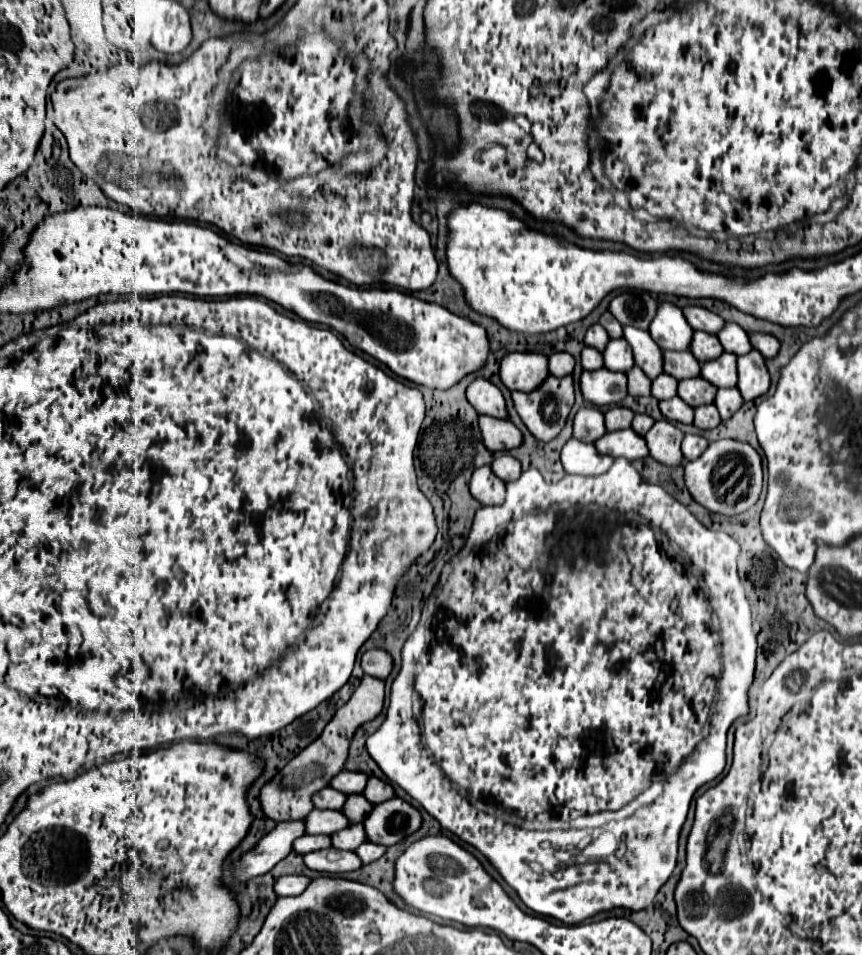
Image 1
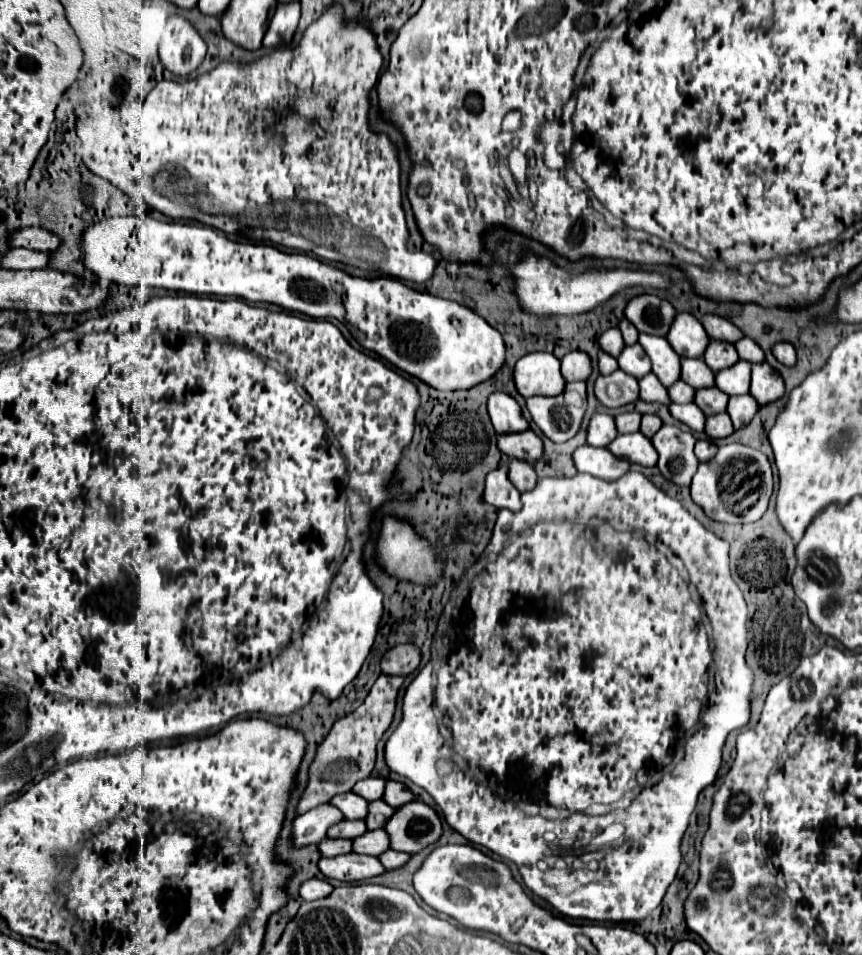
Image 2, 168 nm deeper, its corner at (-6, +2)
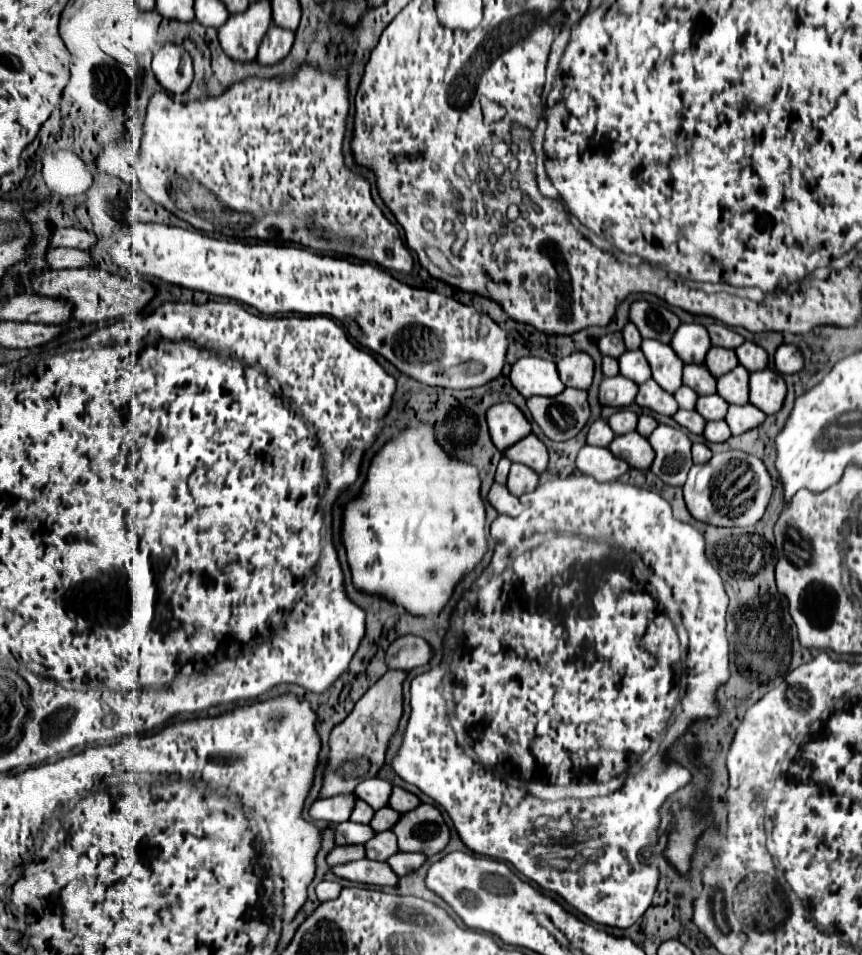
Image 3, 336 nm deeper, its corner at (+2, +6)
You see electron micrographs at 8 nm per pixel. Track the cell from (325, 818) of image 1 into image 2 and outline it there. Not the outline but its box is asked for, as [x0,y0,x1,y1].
[328,820,368,840]

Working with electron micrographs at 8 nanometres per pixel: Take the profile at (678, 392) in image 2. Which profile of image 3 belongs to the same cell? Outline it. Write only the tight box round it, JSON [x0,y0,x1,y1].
[674,386,698,410]

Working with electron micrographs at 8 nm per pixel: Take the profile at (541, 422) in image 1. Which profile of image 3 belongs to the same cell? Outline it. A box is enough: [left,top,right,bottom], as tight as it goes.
[526,388,590,440]

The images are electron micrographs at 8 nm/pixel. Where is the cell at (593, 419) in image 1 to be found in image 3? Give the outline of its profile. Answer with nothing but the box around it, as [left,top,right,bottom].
[586,418,614,446]

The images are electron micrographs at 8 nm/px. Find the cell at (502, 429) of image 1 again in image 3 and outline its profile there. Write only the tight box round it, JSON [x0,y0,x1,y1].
[502,434,548,474]

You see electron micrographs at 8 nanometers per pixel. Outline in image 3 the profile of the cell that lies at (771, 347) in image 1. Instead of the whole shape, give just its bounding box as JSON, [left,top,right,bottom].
[774,344,802,374]

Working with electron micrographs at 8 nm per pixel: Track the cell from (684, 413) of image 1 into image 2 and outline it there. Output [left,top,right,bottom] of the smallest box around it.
[670,404,706,432]

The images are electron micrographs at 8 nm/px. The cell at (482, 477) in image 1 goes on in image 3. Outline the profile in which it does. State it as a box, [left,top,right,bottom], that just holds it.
[488,482,524,516]

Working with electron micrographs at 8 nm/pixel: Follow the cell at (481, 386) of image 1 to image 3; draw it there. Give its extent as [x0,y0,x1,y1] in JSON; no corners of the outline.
[486,402,532,450]

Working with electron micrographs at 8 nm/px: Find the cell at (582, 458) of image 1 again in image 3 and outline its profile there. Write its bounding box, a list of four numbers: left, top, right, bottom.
[576,444,630,482]

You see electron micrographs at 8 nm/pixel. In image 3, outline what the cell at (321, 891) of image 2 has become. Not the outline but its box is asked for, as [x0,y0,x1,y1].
[316,882,342,902]

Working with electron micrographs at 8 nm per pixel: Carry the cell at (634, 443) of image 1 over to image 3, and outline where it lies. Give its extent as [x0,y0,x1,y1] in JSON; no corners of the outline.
[608,432,654,470]

